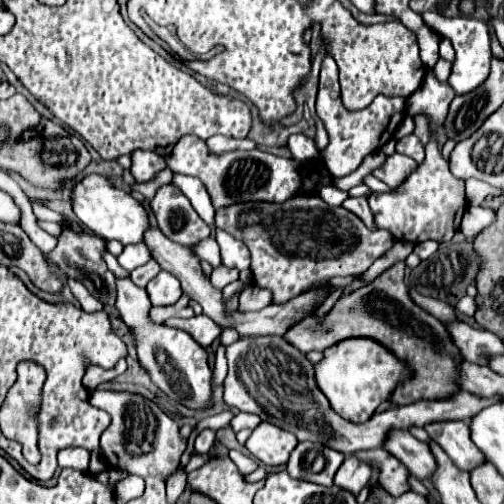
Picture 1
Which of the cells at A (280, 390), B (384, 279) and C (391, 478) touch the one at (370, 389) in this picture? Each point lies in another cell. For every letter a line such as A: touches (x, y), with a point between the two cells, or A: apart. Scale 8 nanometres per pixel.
A: touches (330, 403)
B: touches (386, 348)
C: apart

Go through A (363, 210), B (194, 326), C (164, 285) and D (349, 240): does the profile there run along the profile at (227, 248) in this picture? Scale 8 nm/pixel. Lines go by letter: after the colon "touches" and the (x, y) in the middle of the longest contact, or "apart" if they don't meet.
A: apart
B: apart
C: apart
D: touches (240, 240)

